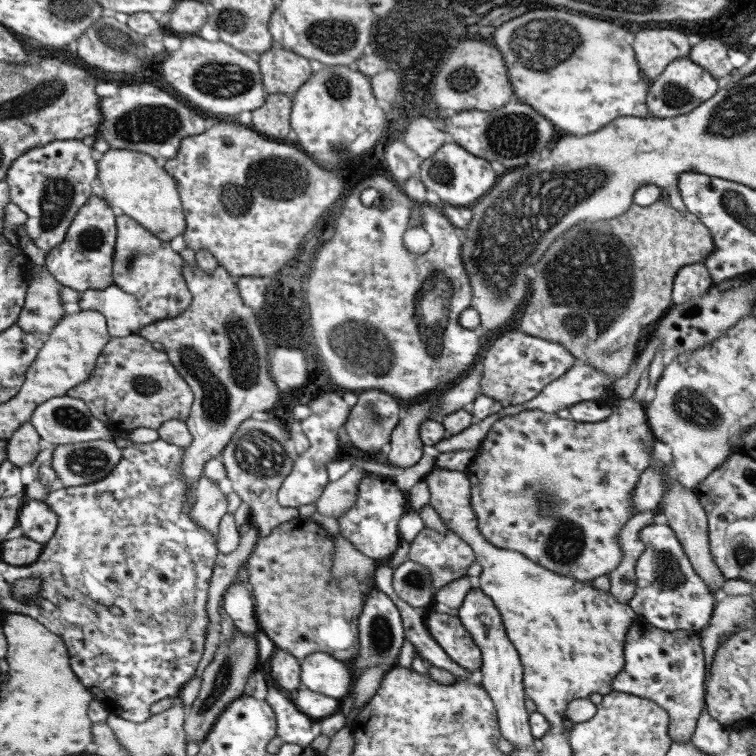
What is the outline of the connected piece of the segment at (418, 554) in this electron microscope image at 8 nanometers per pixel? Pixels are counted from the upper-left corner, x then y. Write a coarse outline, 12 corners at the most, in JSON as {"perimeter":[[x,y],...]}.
{"perimeter":[[424,526],[407,560],[428,570],[434,591],[466,576],[471,548],[447,526]]}

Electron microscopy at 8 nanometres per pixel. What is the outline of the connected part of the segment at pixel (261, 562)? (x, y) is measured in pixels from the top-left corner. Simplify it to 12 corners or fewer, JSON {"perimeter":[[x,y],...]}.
{"perimeter":[[295,517],[246,560],[254,616],[298,660],[358,651],[365,594]]}

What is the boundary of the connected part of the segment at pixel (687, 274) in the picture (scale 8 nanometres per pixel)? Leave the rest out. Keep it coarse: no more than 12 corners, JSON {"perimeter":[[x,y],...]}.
{"perimeter":[[703,262],[682,266],[671,300],[687,302],[713,282]]}

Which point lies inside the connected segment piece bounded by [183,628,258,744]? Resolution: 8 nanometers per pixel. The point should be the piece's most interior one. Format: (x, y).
(223, 679)

